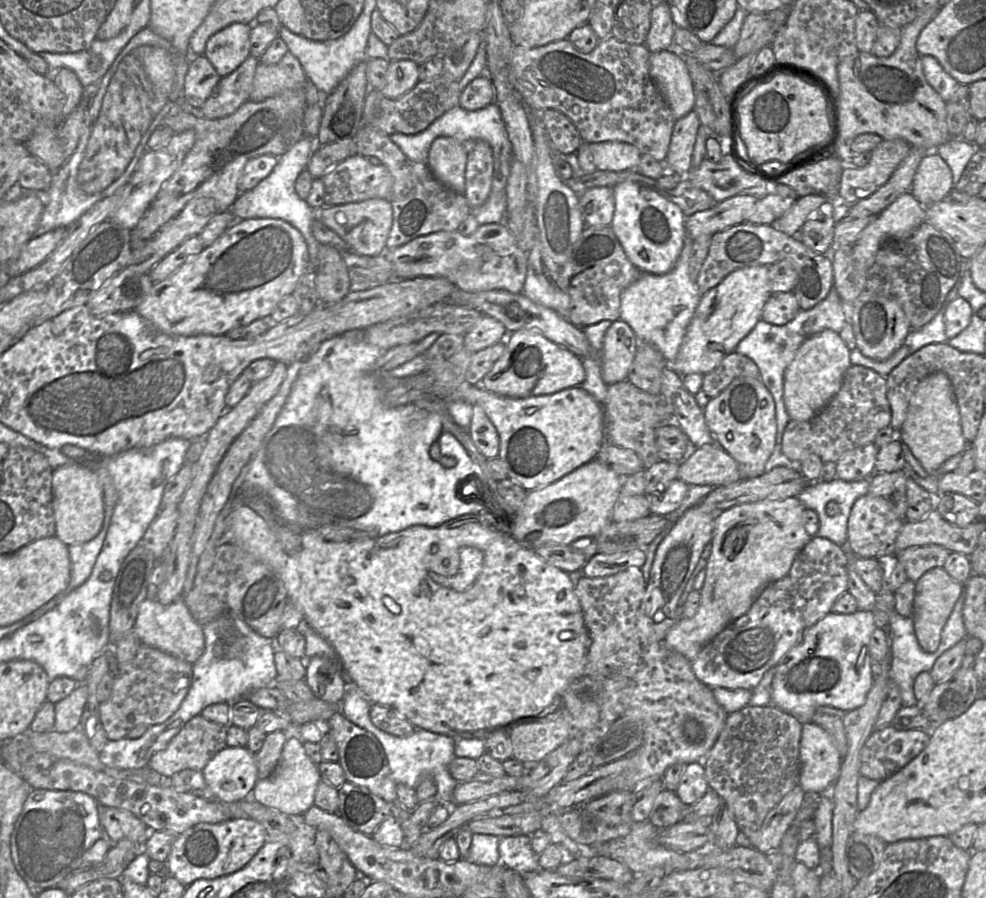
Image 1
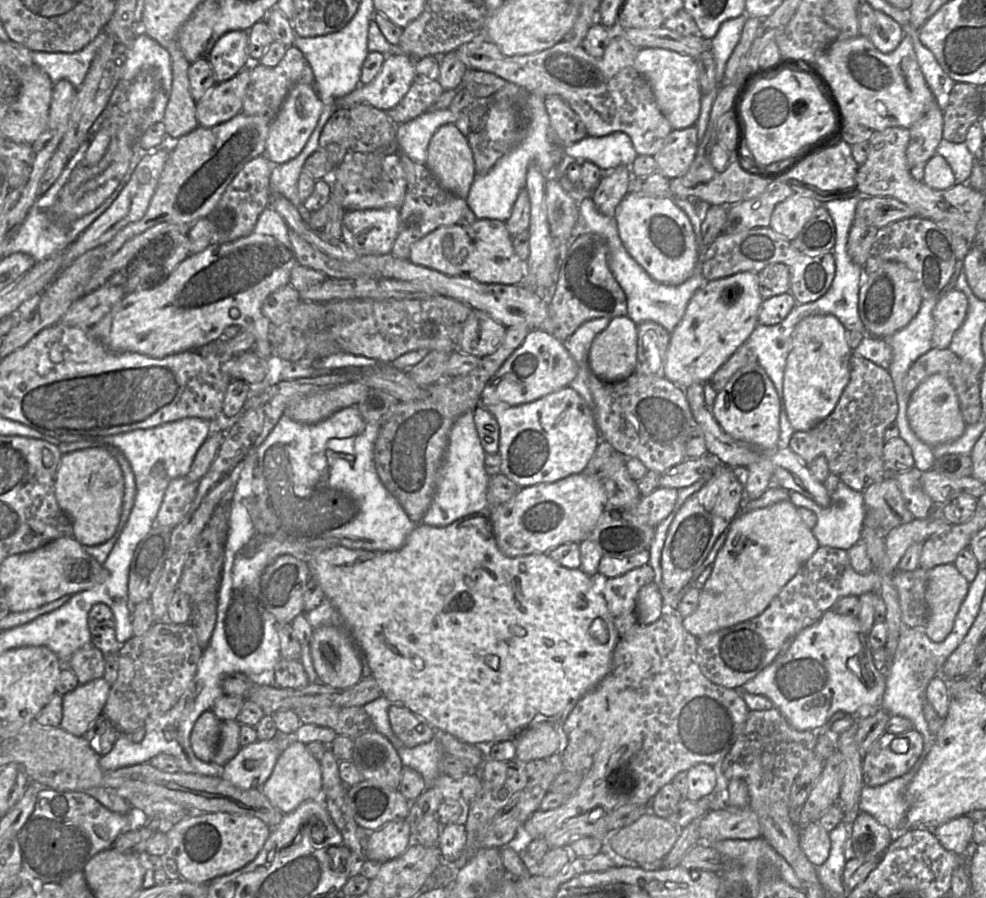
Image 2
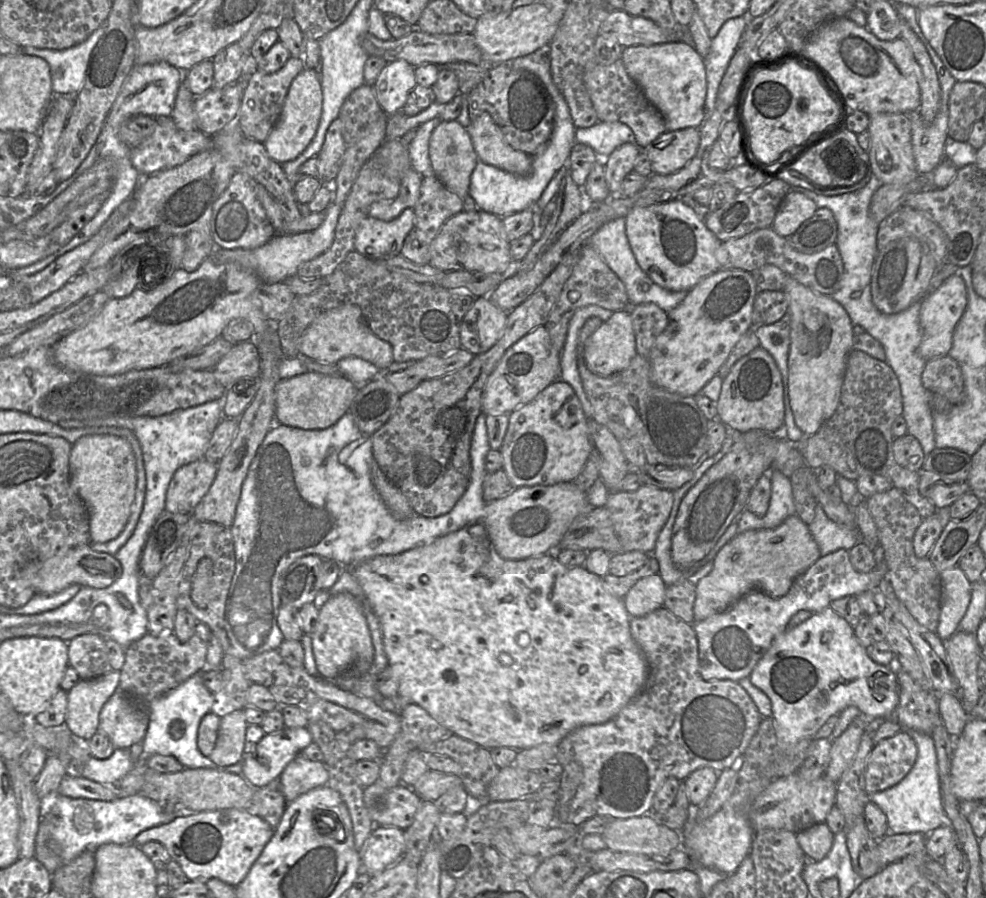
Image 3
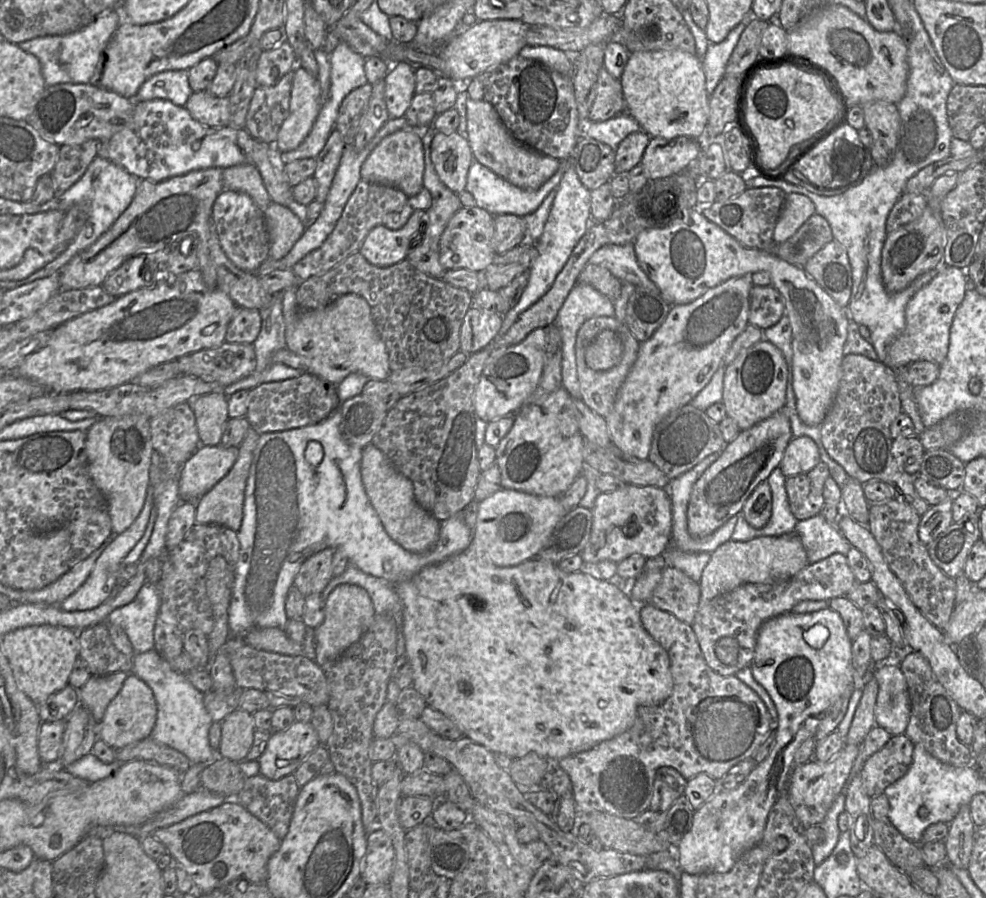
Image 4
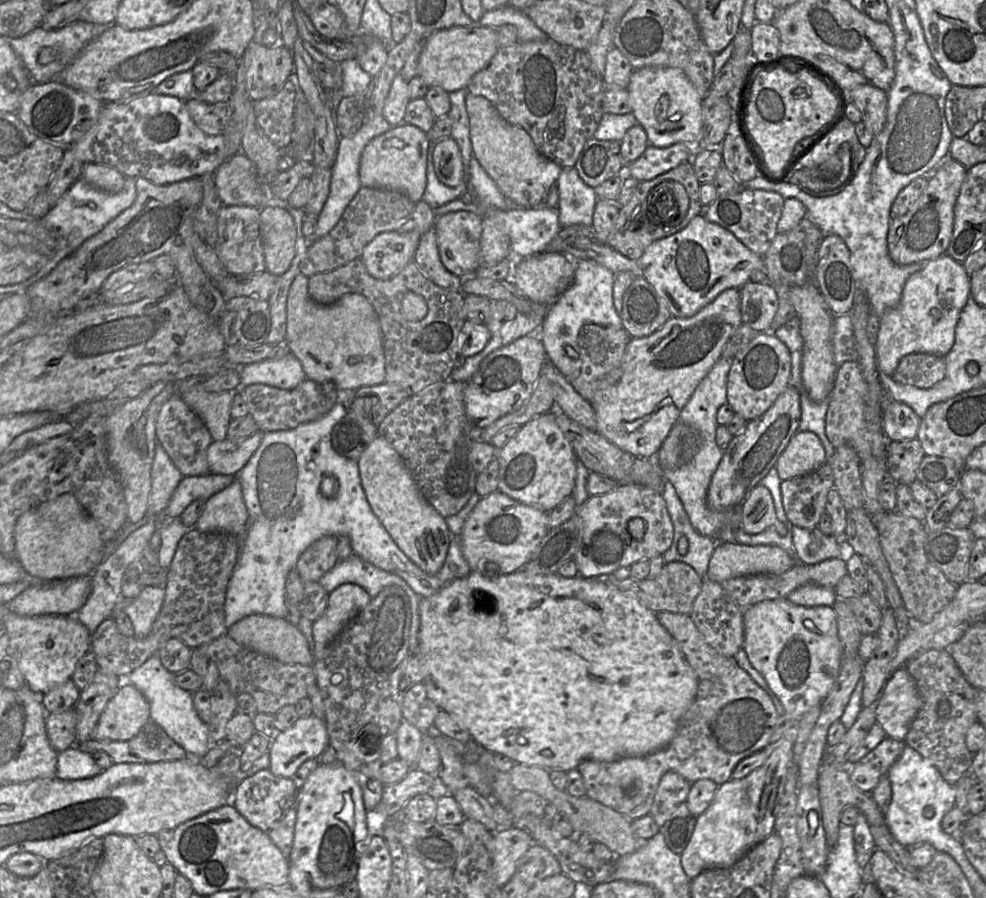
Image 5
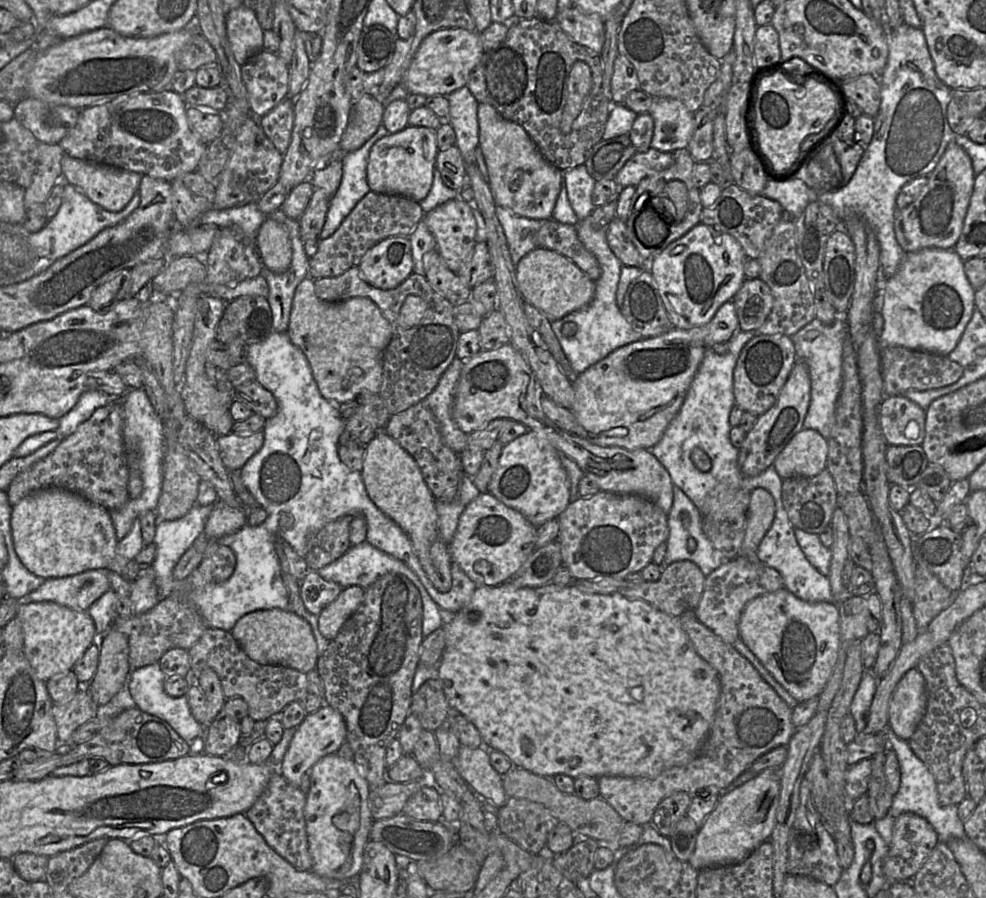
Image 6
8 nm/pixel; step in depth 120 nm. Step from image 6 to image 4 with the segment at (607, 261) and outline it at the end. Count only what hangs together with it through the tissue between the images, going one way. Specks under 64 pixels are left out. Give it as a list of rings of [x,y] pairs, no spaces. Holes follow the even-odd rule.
[[[577,282],[564,301],[554,324],[559,329],[563,348],[562,348],[562,386],[574,399],[582,400],[580,383],[577,375],[577,363],[575,354],[576,338],[581,326],[589,319],[595,317],[615,317],[619,321],[624,321],[626,308],[630,296],[635,291],[635,285],[629,282],[622,282],[621,293],[615,302],[601,294],[591,285]]]

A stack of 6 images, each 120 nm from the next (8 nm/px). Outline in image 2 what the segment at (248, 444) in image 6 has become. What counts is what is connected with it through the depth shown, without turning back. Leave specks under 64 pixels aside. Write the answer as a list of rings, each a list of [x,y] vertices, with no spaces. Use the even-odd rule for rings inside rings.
[[[186,476],[170,481],[155,519],[155,524],[174,528],[189,510],[199,482],[189,481]]]

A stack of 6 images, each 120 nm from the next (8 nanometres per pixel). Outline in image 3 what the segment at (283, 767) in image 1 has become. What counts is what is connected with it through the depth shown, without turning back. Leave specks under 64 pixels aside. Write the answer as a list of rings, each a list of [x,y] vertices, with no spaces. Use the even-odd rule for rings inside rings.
[[[300,753],[285,767],[279,781],[288,804],[312,789],[325,786],[328,778],[323,762],[308,760]]]

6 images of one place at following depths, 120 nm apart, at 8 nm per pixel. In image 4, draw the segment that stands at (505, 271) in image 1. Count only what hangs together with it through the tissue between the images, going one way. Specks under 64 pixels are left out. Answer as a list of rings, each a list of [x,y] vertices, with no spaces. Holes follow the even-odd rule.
[[[478,206],[461,207],[448,221],[439,240],[439,262],[446,270],[467,269],[484,271],[493,264],[494,217]]]

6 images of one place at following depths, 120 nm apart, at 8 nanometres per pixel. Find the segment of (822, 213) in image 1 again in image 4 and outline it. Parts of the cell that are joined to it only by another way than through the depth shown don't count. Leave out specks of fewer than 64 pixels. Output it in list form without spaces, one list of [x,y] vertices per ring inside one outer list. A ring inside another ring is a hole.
[[[815,213],[793,236],[779,245],[777,256],[789,264],[803,267],[811,257],[833,239],[827,220]]]

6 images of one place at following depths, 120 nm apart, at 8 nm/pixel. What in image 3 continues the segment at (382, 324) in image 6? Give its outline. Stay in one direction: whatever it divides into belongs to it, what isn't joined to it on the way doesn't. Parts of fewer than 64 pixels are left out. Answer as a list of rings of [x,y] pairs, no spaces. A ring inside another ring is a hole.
[[[354,304],[341,305],[319,315],[300,337],[298,353],[298,356],[306,356],[332,365],[343,358],[358,357],[380,370],[385,370],[394,362],[392,346],[371,331],[362,316],[361,309]]]

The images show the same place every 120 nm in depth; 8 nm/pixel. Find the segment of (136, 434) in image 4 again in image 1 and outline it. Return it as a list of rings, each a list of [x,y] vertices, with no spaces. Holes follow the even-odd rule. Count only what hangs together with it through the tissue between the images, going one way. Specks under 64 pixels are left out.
[[[78,463],[57,468],[52,478],[52,494],[55,537],[70,546],[88,542],[99,534],[104,522],[103,491],[98,477],[91,470]]]

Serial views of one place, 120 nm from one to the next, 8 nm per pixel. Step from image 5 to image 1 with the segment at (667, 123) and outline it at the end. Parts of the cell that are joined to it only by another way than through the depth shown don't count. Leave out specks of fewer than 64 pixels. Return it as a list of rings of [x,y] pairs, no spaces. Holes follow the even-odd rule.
[[[670,50],[650,53],[649,74],[675,120],[694,110],[693,82],[684,60]]]

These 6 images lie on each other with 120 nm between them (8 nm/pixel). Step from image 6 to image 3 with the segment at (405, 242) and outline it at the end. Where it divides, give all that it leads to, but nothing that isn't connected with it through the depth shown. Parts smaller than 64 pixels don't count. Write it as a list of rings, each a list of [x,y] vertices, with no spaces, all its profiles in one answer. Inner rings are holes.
[[[405,209],[392,221],[368,216],[358,227],[354,251],[372,260],[381,260],[400,254],[404,240],[414,227],[414,210]]]

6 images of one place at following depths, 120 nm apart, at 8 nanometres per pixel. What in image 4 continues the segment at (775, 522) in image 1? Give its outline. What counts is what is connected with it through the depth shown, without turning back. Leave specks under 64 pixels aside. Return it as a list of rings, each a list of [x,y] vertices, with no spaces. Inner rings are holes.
[[[794,531],[780,536],[761,536],[740,542],[729,540],[713,553],[699,581],[701,602],[710,601],[745,583],[785,582],[805,568],[806,550],[800,536]]]

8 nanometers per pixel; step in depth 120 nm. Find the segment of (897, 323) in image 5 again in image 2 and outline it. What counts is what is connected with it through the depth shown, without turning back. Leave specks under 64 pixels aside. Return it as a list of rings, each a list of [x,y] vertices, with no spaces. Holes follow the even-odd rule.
[[[954,289],[942,297],[933,309],[935,322],[933,348],[946,349],[963,324],[968,311],[968,298]]]

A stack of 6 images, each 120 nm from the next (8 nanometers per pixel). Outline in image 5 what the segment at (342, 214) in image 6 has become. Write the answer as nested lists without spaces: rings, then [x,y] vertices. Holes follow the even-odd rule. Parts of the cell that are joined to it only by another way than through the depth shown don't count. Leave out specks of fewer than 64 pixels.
[[[383,116],[376,117],[369,121],[364,121],[359,130],[351,137],[341,137],[338,143],[338,150],[335,163],[332,167],[332,177],[330,180],[330,191],[328,198],[320,212],[312,242],[315,242],[324,237],[338,223],[344,210],[362,187],[359,177],[360,158],[365,147],[375,137],[386,133],[392,126],[385,120]]]

